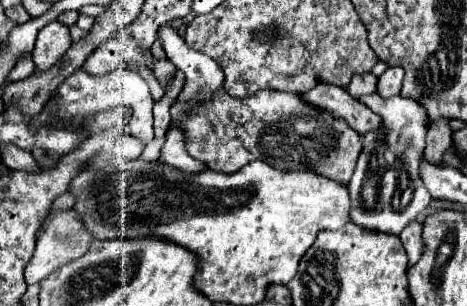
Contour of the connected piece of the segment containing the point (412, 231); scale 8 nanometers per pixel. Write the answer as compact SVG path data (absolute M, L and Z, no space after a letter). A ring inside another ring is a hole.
M409 222L405 226L405 230L399 234L401 242L403 242L403 248L407 252L407 258L409 258L409 266L413 266L419 258L421 258L421 250L423 250L423 238L421 238L421 232L423 232L423 226L419 222Z

